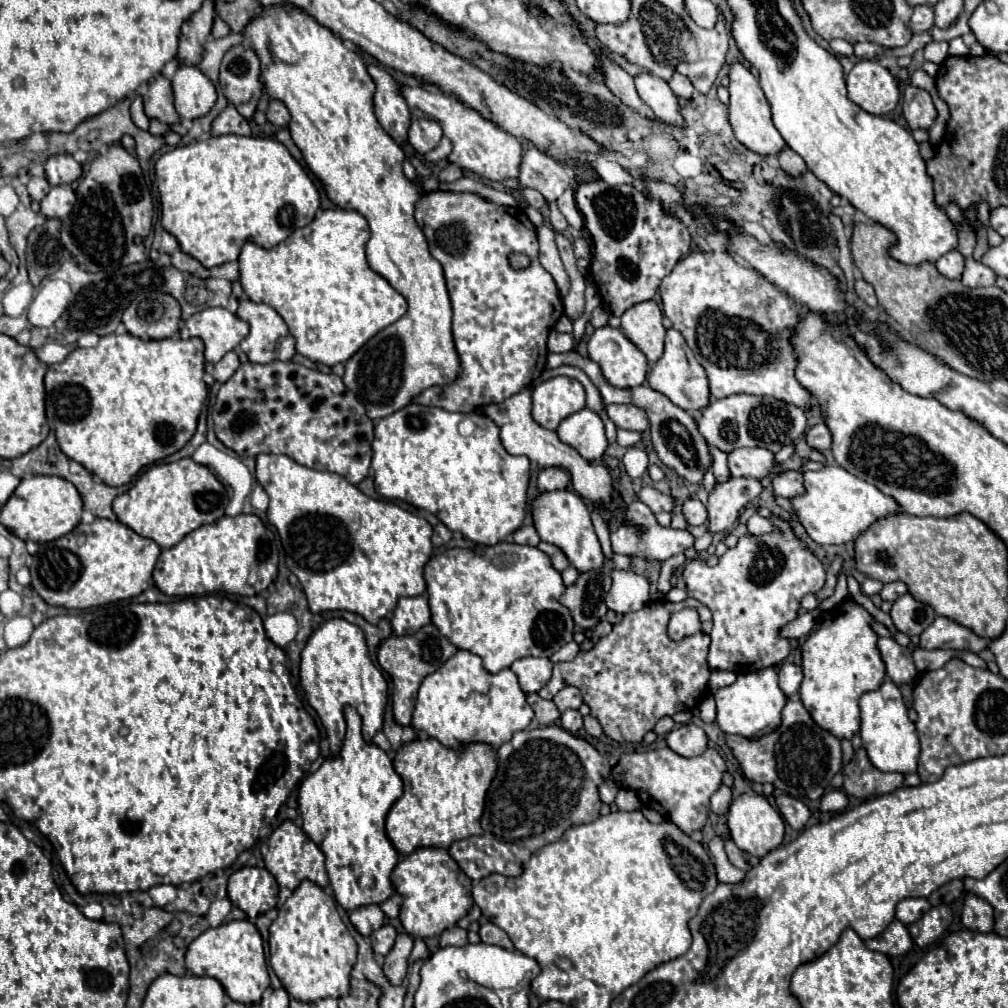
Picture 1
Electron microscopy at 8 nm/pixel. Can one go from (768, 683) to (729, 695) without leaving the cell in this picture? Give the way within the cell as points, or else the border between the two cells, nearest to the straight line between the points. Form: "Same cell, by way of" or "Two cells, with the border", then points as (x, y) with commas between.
Same cell, by way of (771, 689)

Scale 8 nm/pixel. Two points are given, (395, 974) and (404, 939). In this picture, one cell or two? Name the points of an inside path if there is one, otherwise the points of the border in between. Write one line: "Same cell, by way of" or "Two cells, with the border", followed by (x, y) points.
Same cell, by way of (399, 956)

